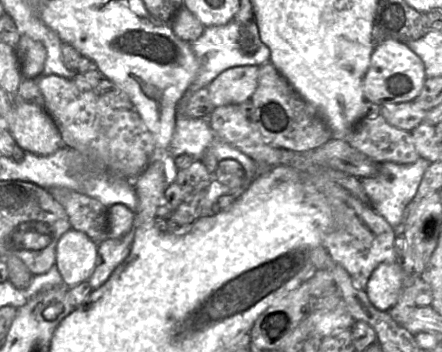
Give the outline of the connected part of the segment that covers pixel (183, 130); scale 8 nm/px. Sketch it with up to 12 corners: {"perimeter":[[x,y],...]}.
{"perimeter":[[176,113],[167,153],[188,154],[211,170],[232,159],[249,180],[251,158],[215,137],[206,118]]}

